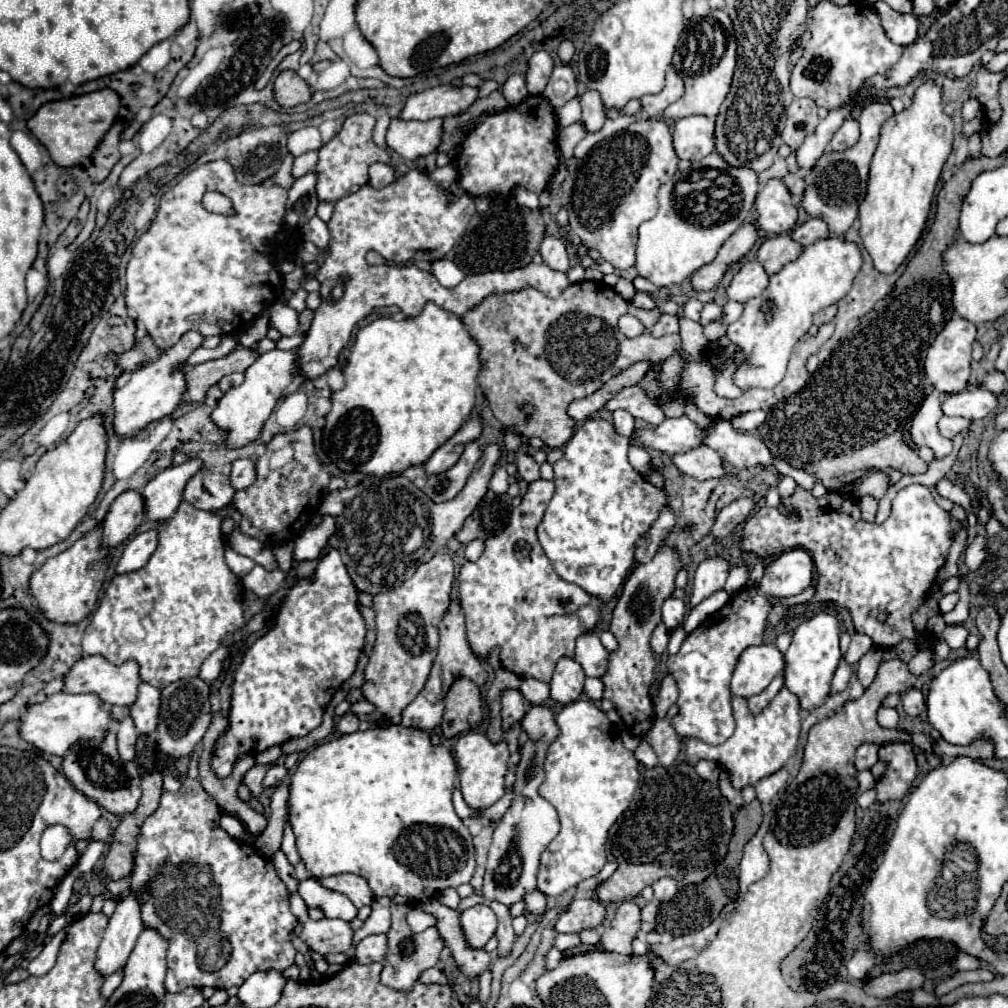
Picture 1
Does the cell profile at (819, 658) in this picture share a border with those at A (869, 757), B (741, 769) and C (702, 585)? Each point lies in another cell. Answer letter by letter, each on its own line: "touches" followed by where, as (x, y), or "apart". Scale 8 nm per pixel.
A: apart
B: touches (796, 696)
C: apart

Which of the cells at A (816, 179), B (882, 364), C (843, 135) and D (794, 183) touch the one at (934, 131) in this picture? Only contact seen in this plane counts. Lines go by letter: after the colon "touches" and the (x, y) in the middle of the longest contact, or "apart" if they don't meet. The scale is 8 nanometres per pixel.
A: touches (870, 163)
B: touches (933, 205)
C: apart
D: apart

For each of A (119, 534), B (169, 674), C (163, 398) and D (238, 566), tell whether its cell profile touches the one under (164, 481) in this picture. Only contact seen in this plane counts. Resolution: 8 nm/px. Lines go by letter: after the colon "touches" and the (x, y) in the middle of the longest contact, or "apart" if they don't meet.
A: touches (143, 505)
B: touches (174, 513)
C: apart
D: apart

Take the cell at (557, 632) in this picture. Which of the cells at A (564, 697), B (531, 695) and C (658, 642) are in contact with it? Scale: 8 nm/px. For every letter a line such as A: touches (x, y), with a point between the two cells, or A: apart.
A: touches (556, 663)
B: touches (536, 679)
C: apart

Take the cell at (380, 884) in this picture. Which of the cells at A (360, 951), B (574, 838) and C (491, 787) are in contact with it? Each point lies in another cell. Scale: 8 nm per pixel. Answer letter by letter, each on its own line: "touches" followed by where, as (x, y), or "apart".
A: apart
B: apart
C: touches (456, 766)

